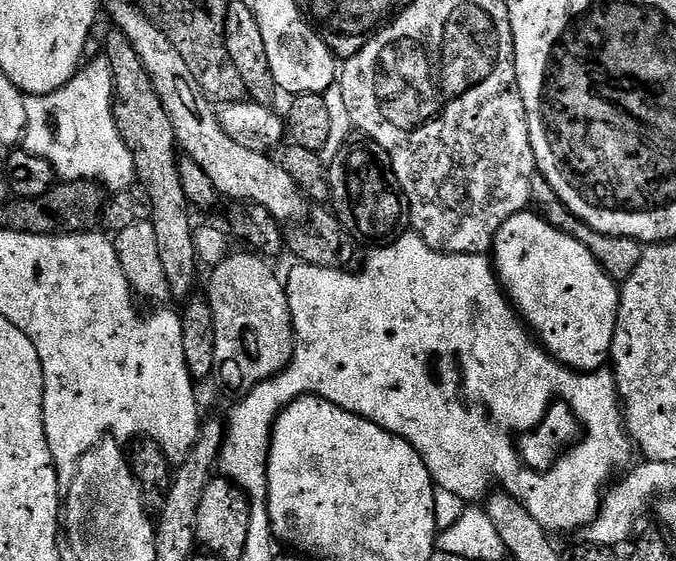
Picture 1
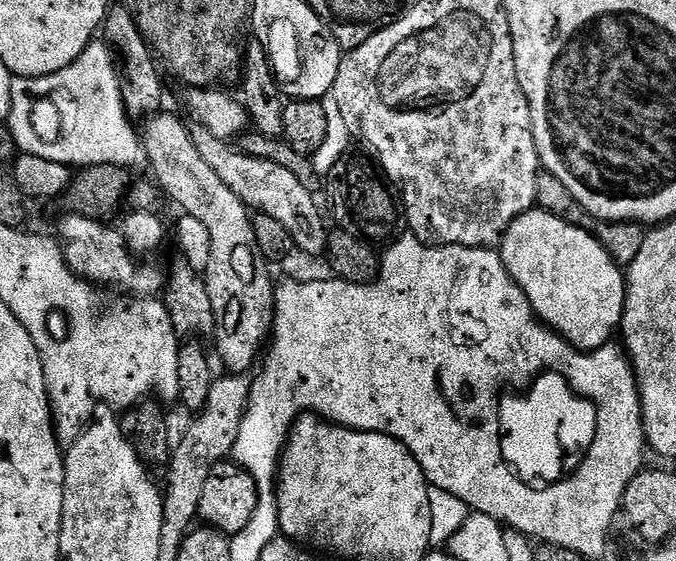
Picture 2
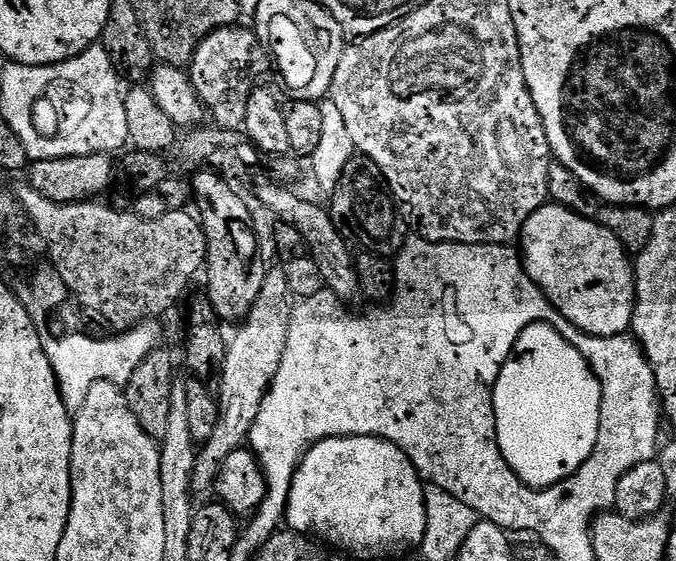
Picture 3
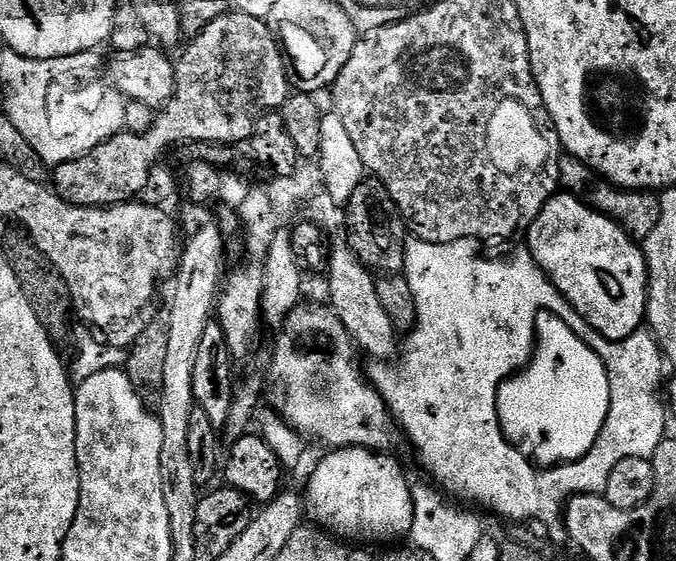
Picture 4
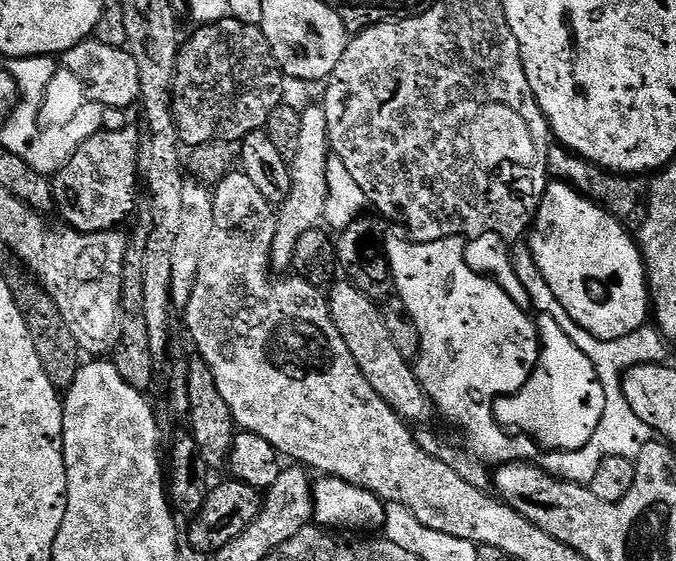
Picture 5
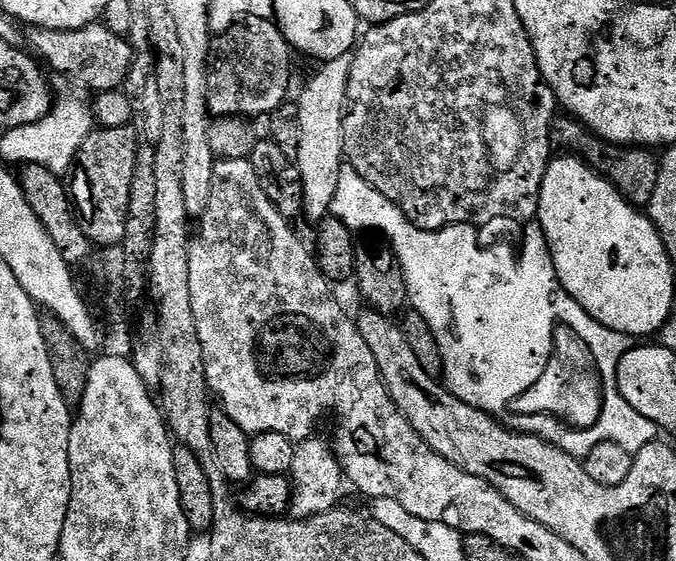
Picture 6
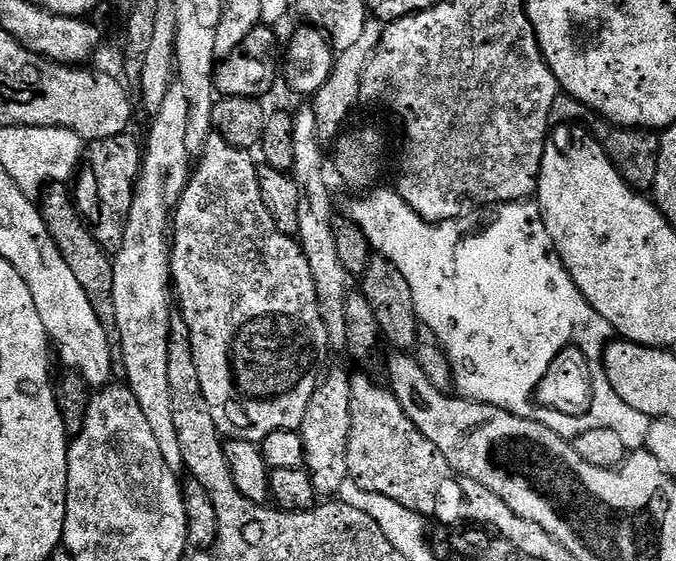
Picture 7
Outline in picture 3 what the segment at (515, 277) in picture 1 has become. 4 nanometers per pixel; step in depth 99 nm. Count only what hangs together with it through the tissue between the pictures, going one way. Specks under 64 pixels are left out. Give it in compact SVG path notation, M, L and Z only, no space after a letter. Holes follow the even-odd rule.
M549 202L530 214L520 231L518 248L528 277L579 332L606 337L631 329L636 309L636 273L629 253L610 230Z

